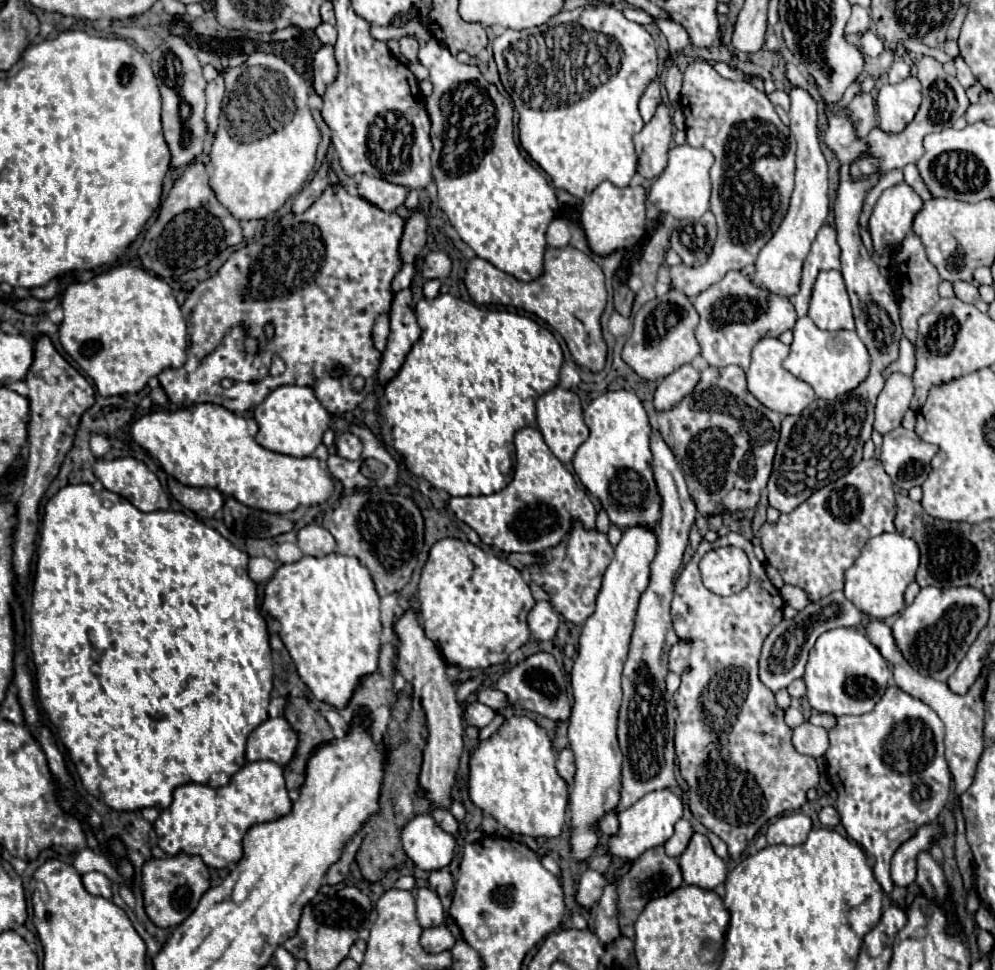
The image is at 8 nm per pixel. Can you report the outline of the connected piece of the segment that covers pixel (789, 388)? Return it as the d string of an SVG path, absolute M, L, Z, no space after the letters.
M761 339L761 343L757 343L753 349L751 367L747 369L747 385L749 391L771 411L777 411L781 415L799 415L809 403L813 403L815 393L809 383L793 377L787 369L783 369L783 359L787 355L789 347L779 339Z

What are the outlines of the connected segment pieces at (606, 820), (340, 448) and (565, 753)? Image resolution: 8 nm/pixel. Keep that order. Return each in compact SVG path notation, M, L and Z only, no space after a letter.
M607 813L601 821L599 821L599 831L603 835L613 835L613 831L617 831L619 823L617 823L617 815L615 813Z
M343 431L337 435L335 439L335 447L337 447L337 455L339 457L345 457L345 459L357 459L363 451L363 443L357 435L349 433L349 431Z
M563 749L563 751L559 753L557 771L559 771L559 775L561 775L569 785L573 783L573 777L575 777L575 759L573 759L573 751Z

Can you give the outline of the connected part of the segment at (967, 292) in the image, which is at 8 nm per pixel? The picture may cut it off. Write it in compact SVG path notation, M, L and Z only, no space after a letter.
M955 281L955 283L953 283L953 289L955 289L955 297L959 297L959 299L965 301L965 303L977 303L977 301L979 301L979 291L977 291L977 287L973 287L971 283Z

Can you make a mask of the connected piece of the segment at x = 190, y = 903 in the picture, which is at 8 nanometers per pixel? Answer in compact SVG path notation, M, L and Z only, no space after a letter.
M177 853L175 857L149 859L141 869L143 905L157 927L175 927L197 907L201 895L209 889L209 869L197 855Z

